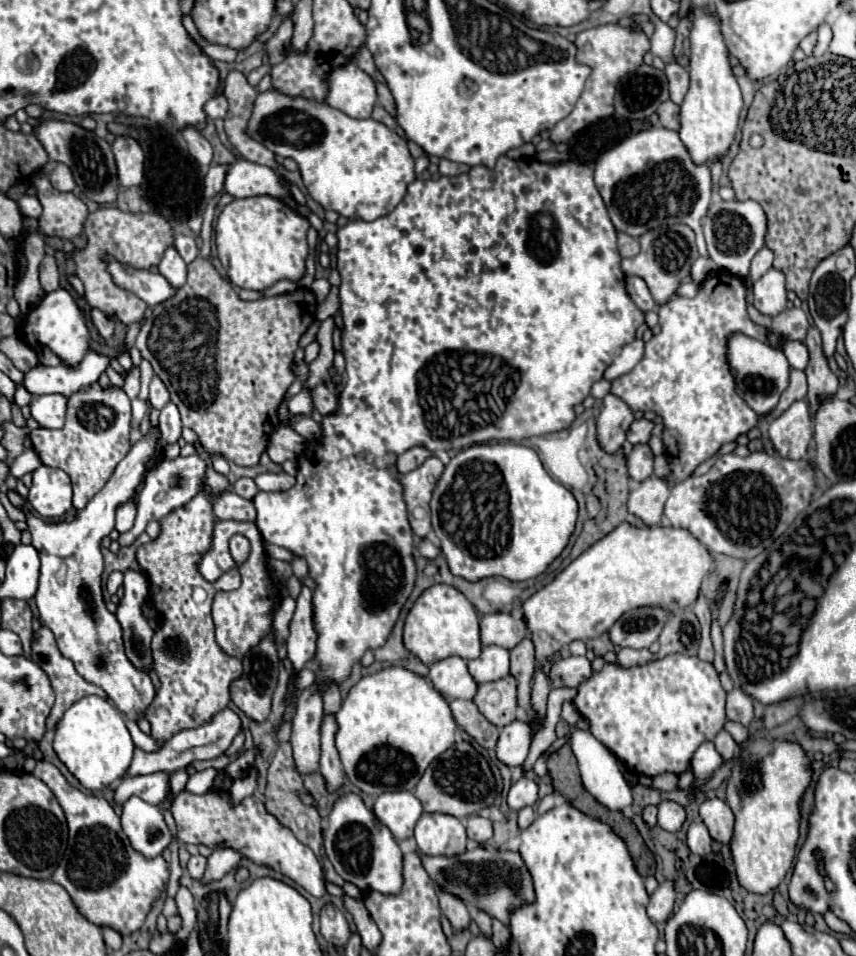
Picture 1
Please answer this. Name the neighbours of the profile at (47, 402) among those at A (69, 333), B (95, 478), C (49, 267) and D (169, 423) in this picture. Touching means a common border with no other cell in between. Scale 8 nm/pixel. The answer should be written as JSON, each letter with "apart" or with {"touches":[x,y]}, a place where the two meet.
{"A":"apart","B":{"touches":[64,418]},"C":"apart","D":"apart"}

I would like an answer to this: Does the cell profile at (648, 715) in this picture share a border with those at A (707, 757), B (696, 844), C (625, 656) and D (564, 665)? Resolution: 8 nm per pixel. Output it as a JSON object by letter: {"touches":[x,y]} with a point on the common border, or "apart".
{"A":{"touches":[696,749]},"B":"apart","C":{"touches":[634,666]},"D":{"touches":[585,679]}}

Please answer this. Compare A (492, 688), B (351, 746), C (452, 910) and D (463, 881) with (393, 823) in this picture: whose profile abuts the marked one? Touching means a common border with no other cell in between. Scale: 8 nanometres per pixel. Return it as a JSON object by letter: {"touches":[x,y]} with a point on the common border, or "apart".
{"A":"apart","B":{"touches":[394,791]},"C":"apart","D":"apart"}

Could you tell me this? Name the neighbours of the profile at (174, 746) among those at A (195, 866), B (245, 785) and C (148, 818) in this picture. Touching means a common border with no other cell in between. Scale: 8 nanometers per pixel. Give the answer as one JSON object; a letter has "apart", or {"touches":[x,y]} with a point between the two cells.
{"A":"apart","B":"apart","C":"apart"}

